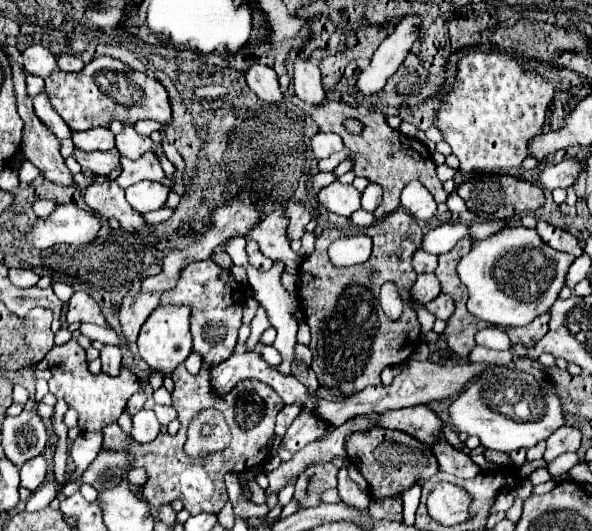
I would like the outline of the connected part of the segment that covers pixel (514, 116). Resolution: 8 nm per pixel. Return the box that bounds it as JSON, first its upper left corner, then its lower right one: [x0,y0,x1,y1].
[436,49,552,177]

